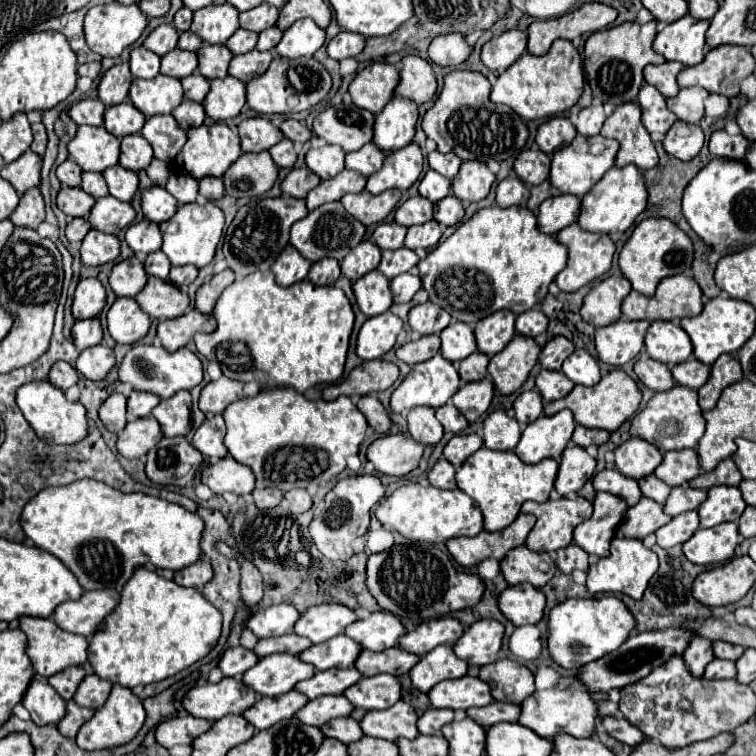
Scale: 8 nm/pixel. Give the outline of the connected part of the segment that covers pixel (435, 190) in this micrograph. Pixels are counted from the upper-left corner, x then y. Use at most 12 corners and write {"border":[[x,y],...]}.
{"border":[[428,169],[420,195],[440,201],[450,195],[450,179]]}

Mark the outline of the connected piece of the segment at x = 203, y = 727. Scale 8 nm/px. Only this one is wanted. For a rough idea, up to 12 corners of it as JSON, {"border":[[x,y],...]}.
{"border":[[192,715],[172,717],[156,727],[162,747],[190,745],[210,729]]}

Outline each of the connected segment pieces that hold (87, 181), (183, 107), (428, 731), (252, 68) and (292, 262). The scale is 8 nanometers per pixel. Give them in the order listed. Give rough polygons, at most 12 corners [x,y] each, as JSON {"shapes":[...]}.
{"shapes":[[[82,173],[80,187],[100,199],[108,195],[102,173]],[[184,99],[174,119],[182,129],[198,127],[204,121],[204,107]],[[426,709],[418,719],[420,735],[440,735],[454,711]],[[252,49],[234,55],[228,71],[248,83],[266,73],[270,51]],[[288,245],[272,271],[276,283],[290,287],[306,279],[310,261]]]}

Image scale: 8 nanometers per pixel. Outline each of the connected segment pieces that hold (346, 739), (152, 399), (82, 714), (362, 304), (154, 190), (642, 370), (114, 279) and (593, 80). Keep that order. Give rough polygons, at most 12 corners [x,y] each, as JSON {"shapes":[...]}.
{"shapes":[[[336,717],[320,727],[324,737],[344,745],[358,741],[364,733],[352,717]],[[132,391],[128,397],[130,419],[152,413],[160,397]],[[66,703],[66,715],[58,729],[66,737],[76,737],[76,731],[94,715],[92,709]],[[370,271],[352,285],[366,317],[392,305],[388,279]],[[164,187],[142,189],[142,213],[162,223],[178,209]],[[638,359],[634,373],[652,391],[674,385],[668,365]],[[134,255],[116,263],[110,287],[116,297],[136,297],[148,275]],[[626,21],[590,35],[584,71],[592,95],[634,101],[656,21]]]}

